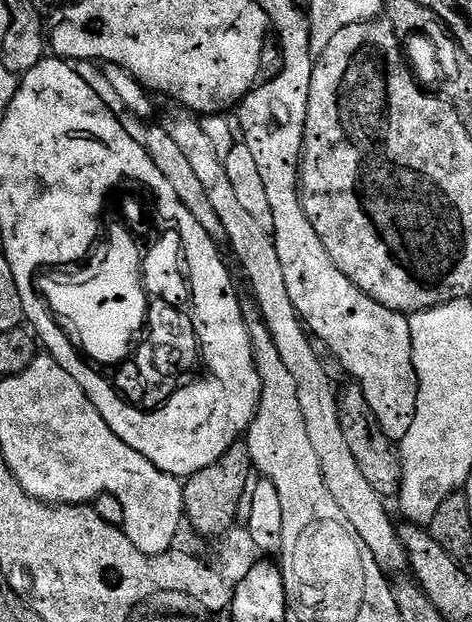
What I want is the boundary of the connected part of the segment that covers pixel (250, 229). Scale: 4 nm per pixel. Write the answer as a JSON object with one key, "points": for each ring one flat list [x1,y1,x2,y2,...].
{"points":[[179,104,169,105,162,125,171,138,182,148,188,157,218,220,222,220,224,238,236,256,237,262,244,269,244,276,252,288,251,297,260,309,264,323,270,336,274,336,274,345,282,355,282,364,286,364,294,385,298,387,298,404,302,407,302,417,306,420,306,432,310,436,310,445,318,452,318,460,322,464,322,476,326,476,326,488,330,488,330,496,346,512,350,524,362,536,366,548,374,552,374,560,384,569,385,574,395,576,399,570,409,569,408,553,400,539,397,523,392,523,388,515,385,499,374,492,372,485,366,480,362,468,358,468,358,460,354,460,354,452,346,445,346,436,342,436,342,424,338,416,340,398,328,370,322,359,316,355,317,347,310,337,304,321,298,316,294,303,290,301,290,291,286,288,286,275,282,273,282,264,278,260,278,248,272,239,271,230,261,226,246,213,246,208,236,197,234,187,230,185,230,176,226,176,224,159,214,148,214,140,202,132,200,118]]}

